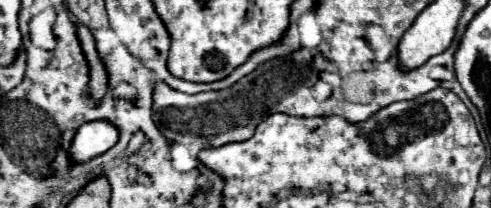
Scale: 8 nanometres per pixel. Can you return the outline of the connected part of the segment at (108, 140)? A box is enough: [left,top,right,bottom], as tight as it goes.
[68,121,118,163]

